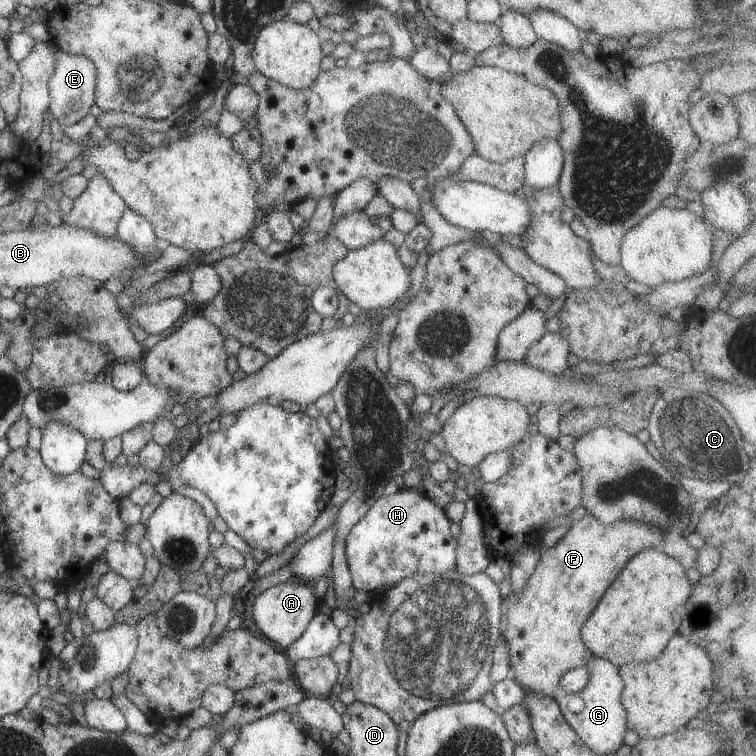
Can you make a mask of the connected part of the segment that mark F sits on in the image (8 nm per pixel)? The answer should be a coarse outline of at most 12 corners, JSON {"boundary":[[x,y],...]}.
{"boundary":[[593,515],[501,600],[514,680],[557,698],[580,626],[651,523]]}

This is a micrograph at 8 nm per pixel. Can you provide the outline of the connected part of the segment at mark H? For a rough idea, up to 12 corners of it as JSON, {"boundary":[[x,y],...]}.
{"boundary":[[422,489],[382,494],[347,533],[354,590],[455,571]]}

